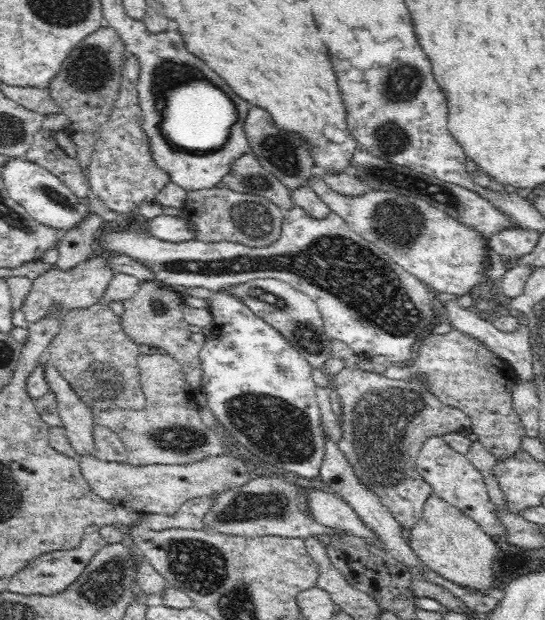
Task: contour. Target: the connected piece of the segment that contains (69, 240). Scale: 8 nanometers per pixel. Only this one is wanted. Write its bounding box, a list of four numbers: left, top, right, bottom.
[56,211,104,270]

